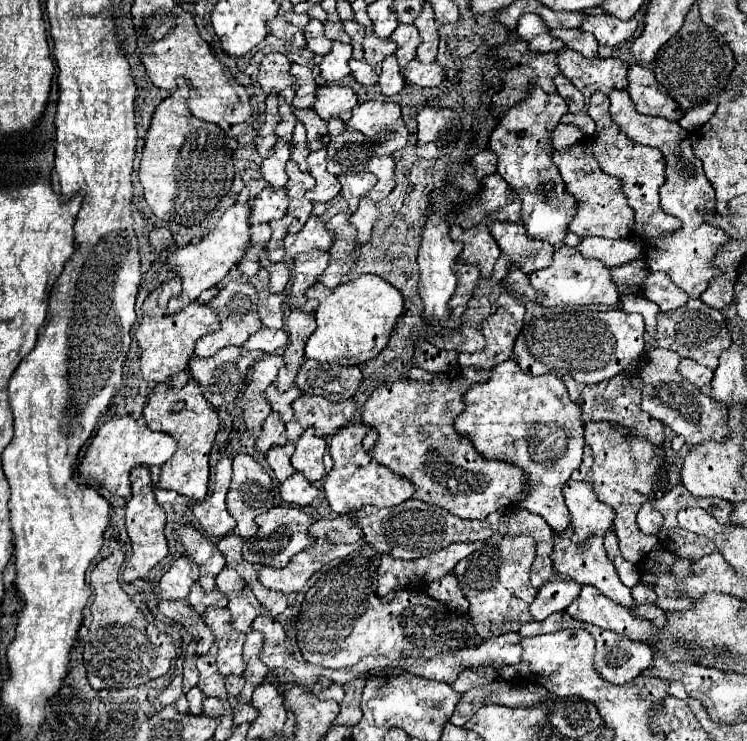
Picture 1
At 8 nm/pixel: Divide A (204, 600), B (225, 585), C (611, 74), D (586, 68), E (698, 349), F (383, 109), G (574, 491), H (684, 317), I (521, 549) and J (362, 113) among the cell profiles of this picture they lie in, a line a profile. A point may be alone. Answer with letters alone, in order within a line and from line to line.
A
B
C D
E H
F J
G
I

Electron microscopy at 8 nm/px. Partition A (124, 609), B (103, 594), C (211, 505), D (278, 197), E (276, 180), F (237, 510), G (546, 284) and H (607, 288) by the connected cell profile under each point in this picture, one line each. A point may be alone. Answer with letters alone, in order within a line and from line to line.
A B
C
D
E
F
G H

